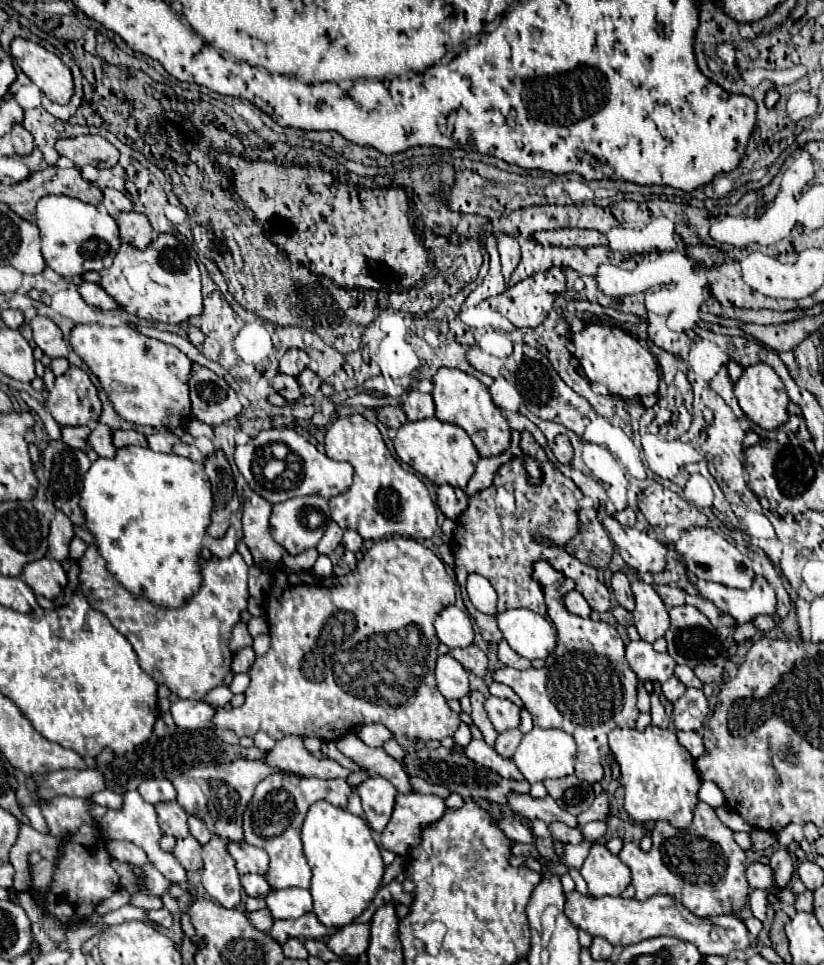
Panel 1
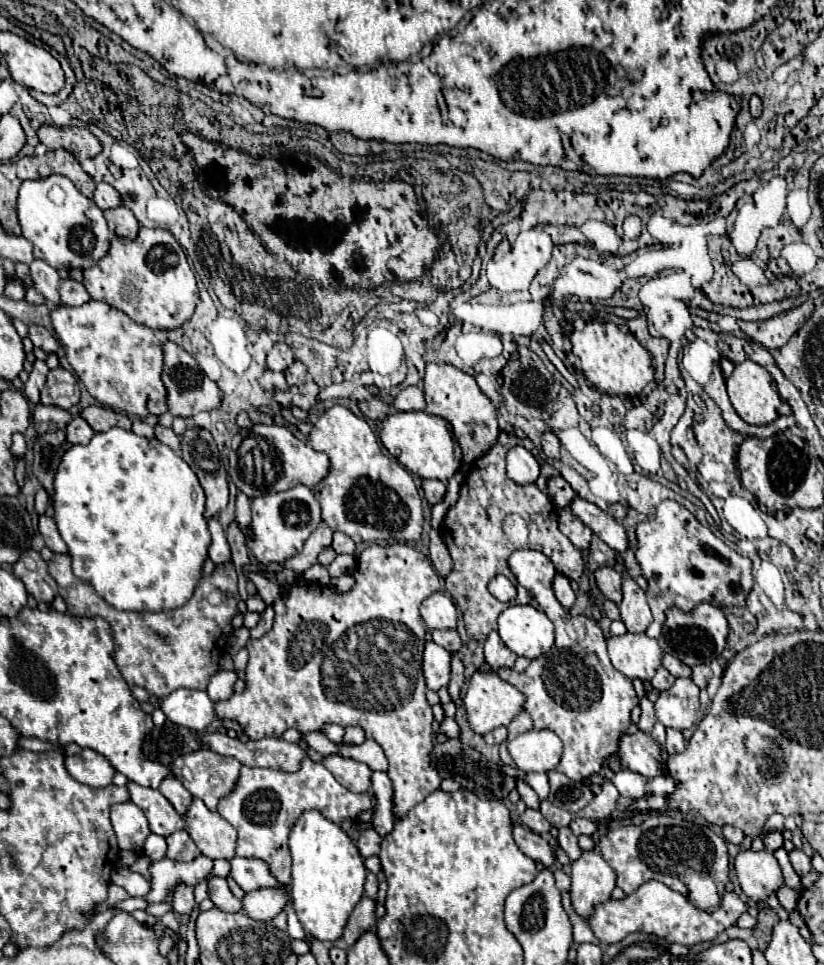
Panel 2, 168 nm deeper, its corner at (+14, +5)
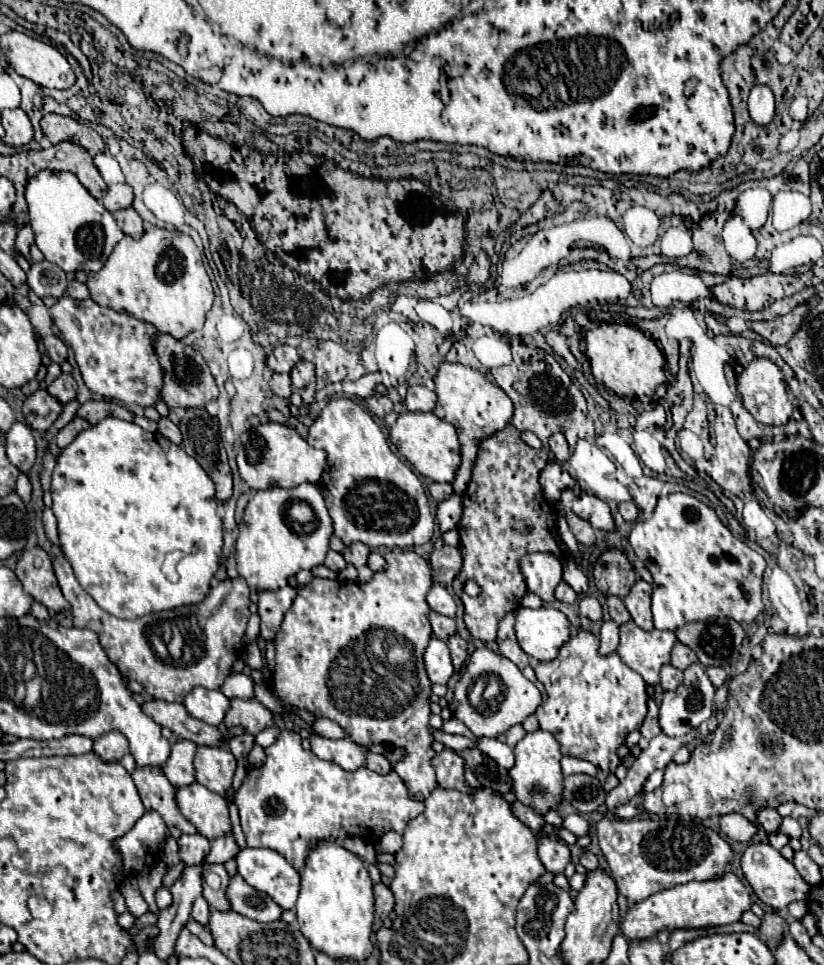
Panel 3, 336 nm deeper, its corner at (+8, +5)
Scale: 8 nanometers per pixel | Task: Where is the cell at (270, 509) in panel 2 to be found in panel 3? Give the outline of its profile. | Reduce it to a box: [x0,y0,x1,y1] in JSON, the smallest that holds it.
[236,482,334,592]

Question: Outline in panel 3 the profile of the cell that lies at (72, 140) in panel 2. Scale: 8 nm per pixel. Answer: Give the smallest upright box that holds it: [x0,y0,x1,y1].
[40,114,106,156]

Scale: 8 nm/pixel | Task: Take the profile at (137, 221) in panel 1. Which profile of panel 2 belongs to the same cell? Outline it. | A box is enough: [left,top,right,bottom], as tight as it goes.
[104,206,140,238]

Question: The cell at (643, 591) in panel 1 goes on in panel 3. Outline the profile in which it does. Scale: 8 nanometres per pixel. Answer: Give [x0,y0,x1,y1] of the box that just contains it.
[624,580,652,630]

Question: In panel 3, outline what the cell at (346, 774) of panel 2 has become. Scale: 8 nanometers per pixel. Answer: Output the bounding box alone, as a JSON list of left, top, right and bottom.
[310,734,364,772]

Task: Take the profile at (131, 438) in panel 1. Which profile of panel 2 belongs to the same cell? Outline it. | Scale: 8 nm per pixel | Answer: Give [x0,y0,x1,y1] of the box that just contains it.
[80,406,132,432]

